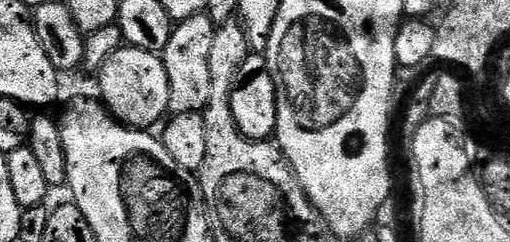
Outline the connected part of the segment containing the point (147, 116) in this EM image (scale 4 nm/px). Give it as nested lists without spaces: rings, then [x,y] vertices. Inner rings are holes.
[[[124,45],[103,62],[97,78],[99,91],[103,94],[102,102],[120,123],[136,129],[151,129],[155,122],[158,124],[168,114],[169,77],[162,58],[156,52]]]

